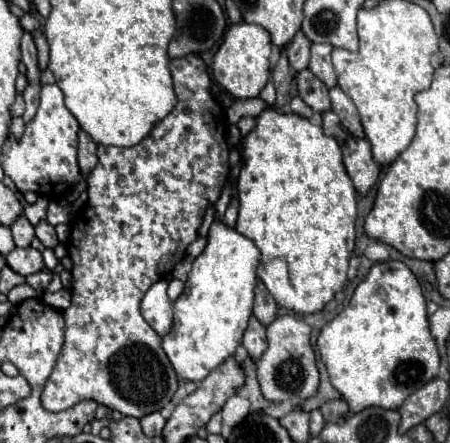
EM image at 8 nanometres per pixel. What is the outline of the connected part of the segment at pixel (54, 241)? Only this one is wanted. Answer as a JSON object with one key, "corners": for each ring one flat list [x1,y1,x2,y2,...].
{"corners":[[46,220,36,226,36,238,38,238,46,248,56,248,56,246,58,246,58,238,56,238,54,226,50,226]]}

